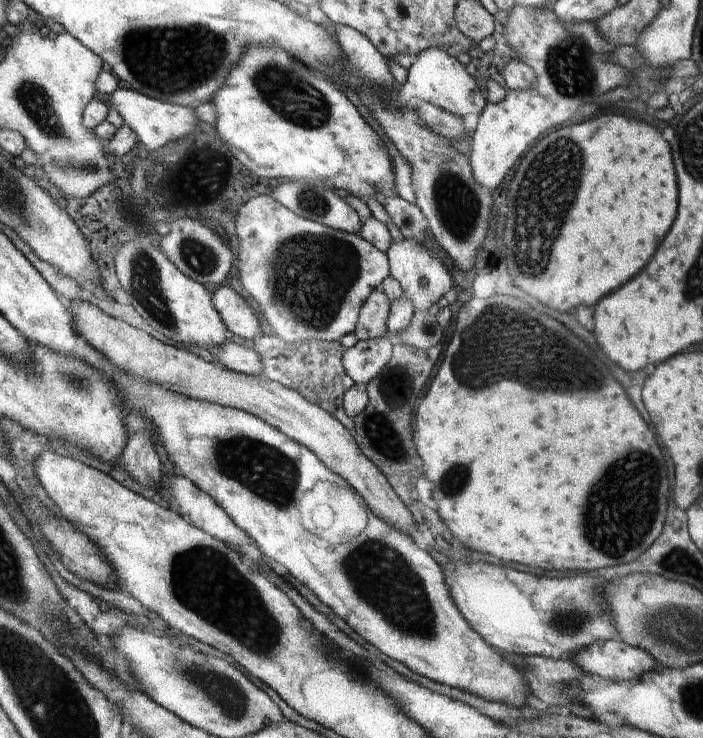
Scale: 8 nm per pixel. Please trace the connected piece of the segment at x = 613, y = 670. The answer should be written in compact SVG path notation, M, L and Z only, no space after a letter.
M614 638L604 642L594 642L571 657L572 662L602 680L636 680L646 672L656 670L656 660L636 648Z

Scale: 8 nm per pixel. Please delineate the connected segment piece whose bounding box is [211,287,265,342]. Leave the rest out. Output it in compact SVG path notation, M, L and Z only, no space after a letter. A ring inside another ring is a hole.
M220 287L211 296L216 312L235 340L256 340L265 334L262 324L258 324L258 316L254 316L250 305L234 289Z

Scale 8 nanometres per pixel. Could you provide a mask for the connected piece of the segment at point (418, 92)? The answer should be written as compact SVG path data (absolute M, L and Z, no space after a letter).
M428 48L420 52L413 58L412 66L407 71L407 80L399 87L402 106L408 100L428 100L446 112L464 118L468 114L479 115L487 104L477 80L466 71L465 65L440 48Z

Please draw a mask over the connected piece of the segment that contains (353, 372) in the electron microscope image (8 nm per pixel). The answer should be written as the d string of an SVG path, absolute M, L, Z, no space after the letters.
M389 337L360 340L344 351L342 364L353 384L368 384L390 362L395 341Z

